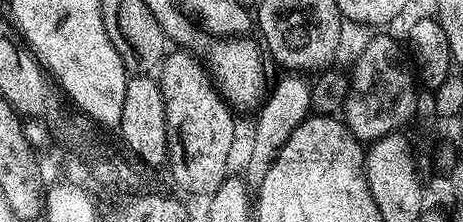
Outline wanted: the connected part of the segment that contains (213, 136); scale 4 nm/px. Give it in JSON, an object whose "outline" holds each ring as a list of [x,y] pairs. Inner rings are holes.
{"outline":[[[173,49],[162,59],[159,68],[161,101],[165,109],[165,146],[167,148],[167,168],[173,179],[185,191],[193,195],[208,197],[214,195],[219,185],[230,174],[229,154],[233,151],[234,112],[221,98],[217,89],[211,86],[211,77],[188,50]]]}

